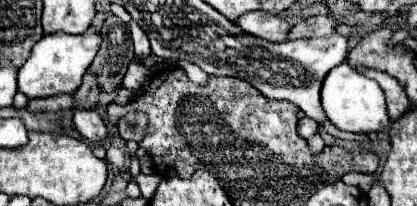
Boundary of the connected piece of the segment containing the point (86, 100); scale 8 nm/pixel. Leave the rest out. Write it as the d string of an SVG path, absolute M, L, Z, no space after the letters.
M87 73L83 77L81 87L75 91L75 109L97 109L99 107L99 87L95 83L95 75Z

